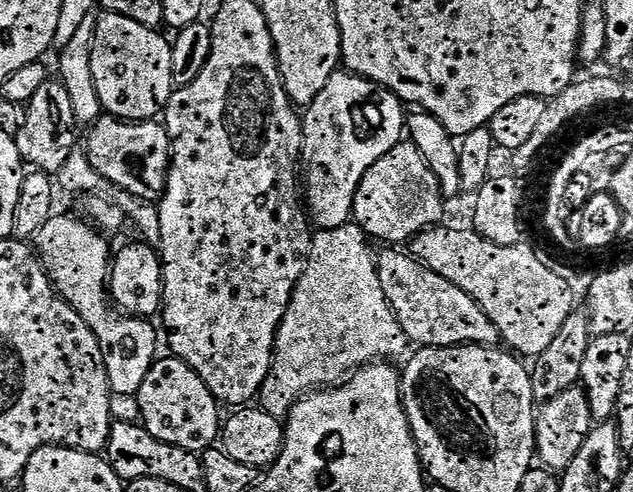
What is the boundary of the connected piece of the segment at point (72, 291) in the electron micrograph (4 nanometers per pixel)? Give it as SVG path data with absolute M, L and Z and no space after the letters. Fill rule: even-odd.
M58 213L49 218L43 228L39 228L35 239L35 253L41 259L41 267L46 276L57 289L58 294L64 298L72 310L79 312L79 316L91 328L97 337L105 367L109 373L109 388L114 395L122 394L123 397L132 399L139 392L147 372L153 367L158 357L157 334L153 331L153 322L136 316L122 316L115 309L108 292L109 267L111 265L111 249L109 242L100 229L94 228L88 221L80 222L77 218L68 218L67 215Z

